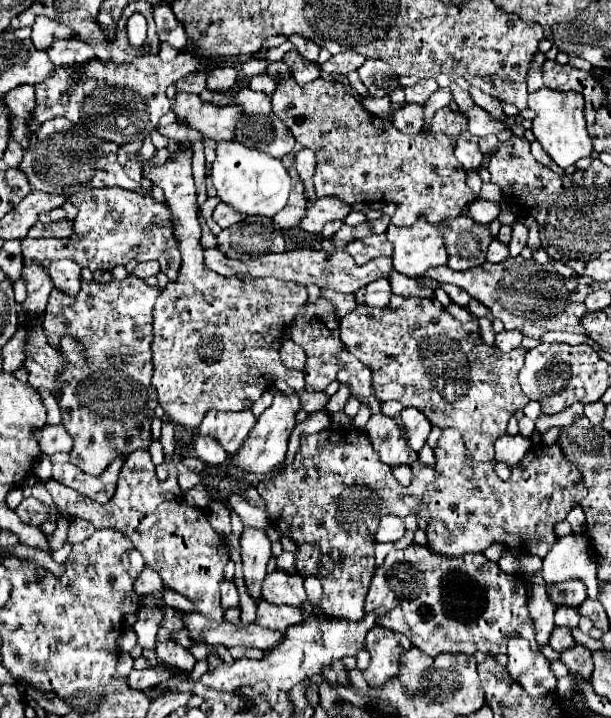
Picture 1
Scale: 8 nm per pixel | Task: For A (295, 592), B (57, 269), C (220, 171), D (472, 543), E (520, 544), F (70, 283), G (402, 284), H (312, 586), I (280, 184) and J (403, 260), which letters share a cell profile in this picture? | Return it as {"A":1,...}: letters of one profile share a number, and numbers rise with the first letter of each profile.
{"A":1,"B":2,"C":3,"D":4,"E":4,"F":2,"G":5,"H":6,"I":3,"J":7}

